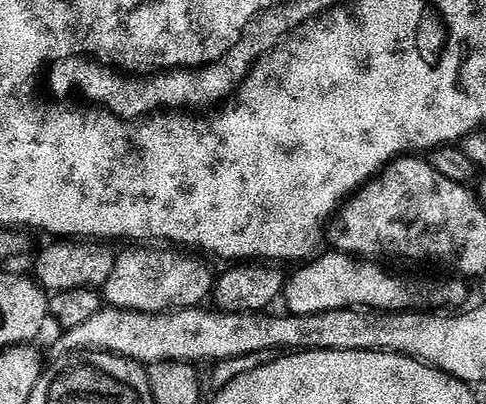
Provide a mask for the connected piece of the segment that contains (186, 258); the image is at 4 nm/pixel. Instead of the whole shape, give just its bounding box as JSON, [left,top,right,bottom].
[105,248,217,314]

